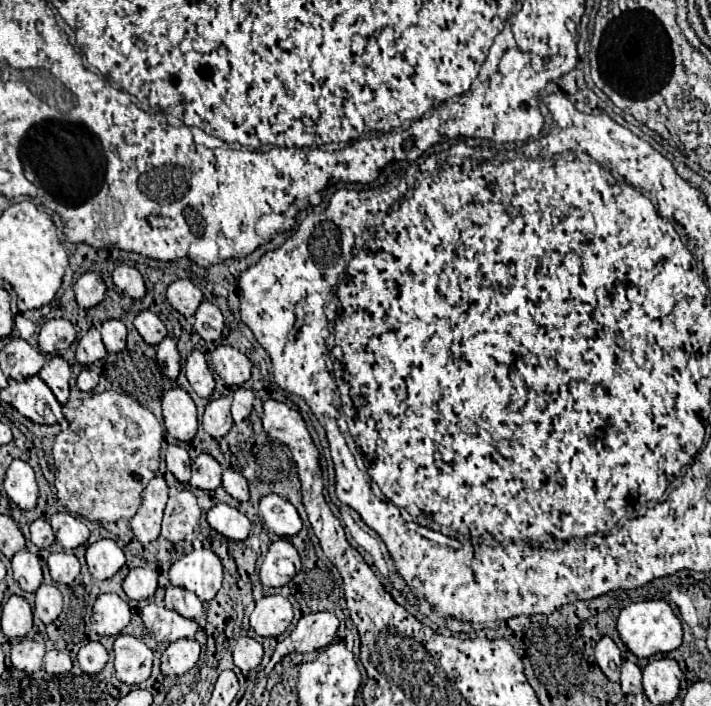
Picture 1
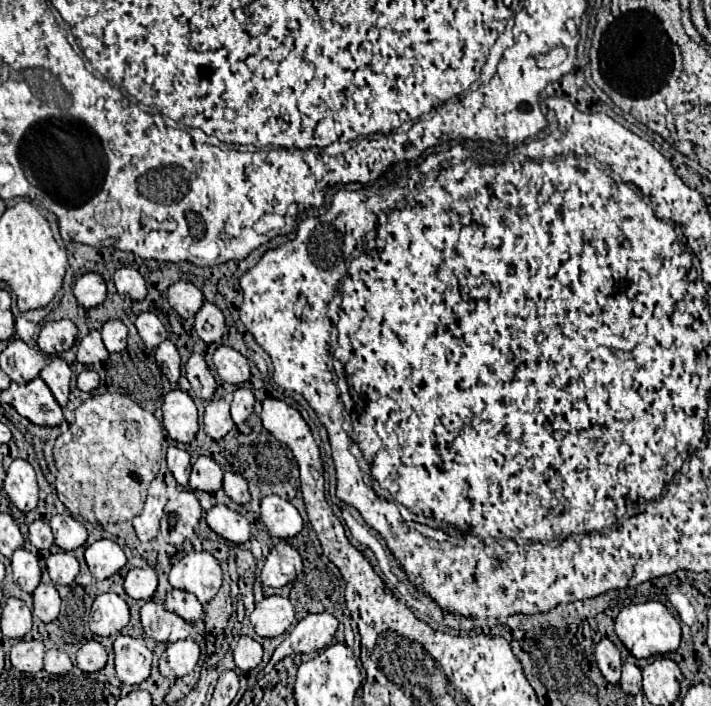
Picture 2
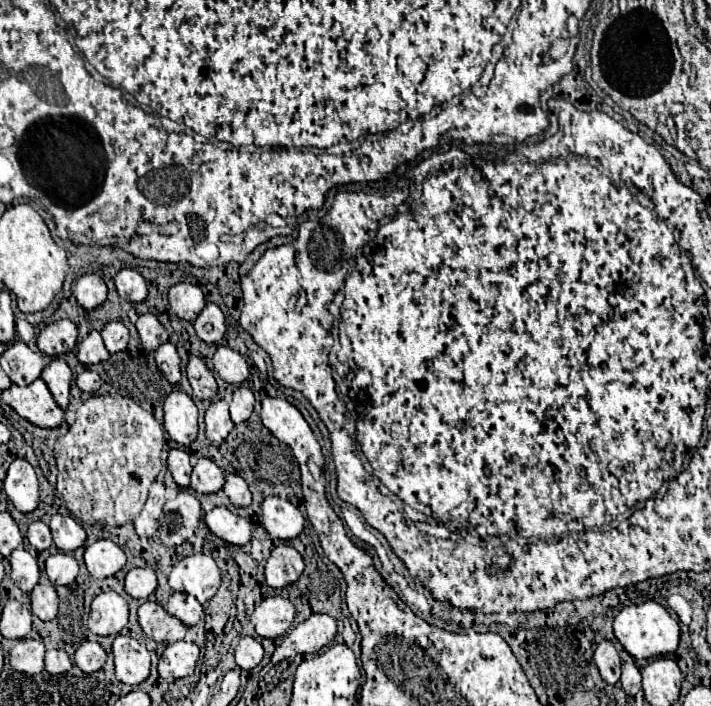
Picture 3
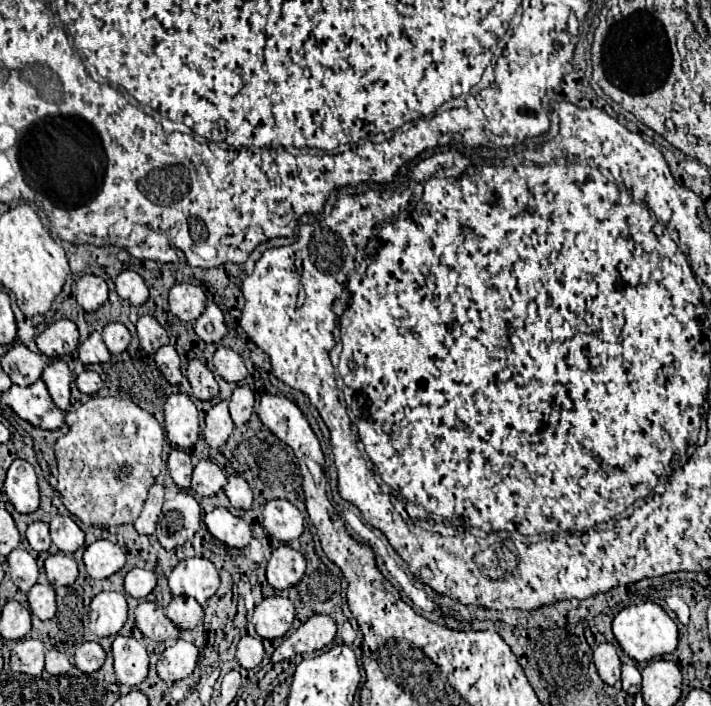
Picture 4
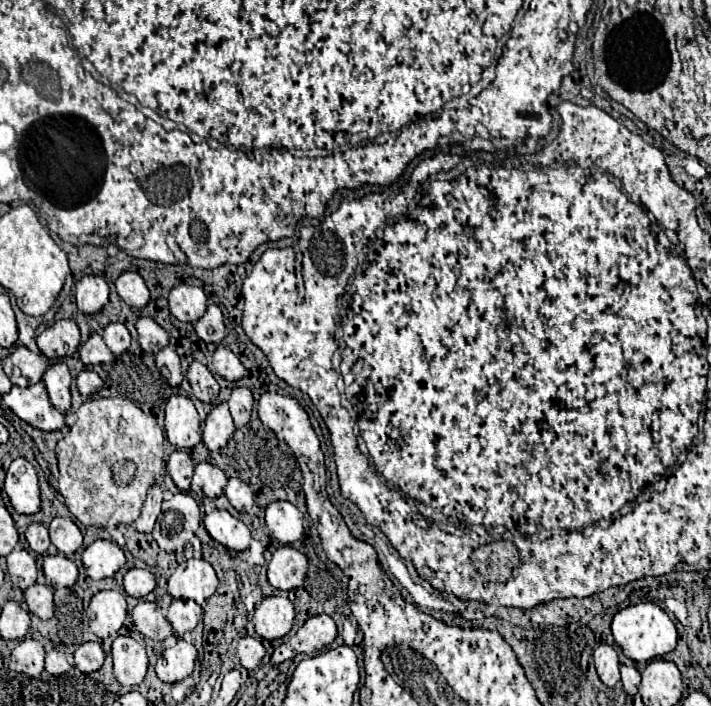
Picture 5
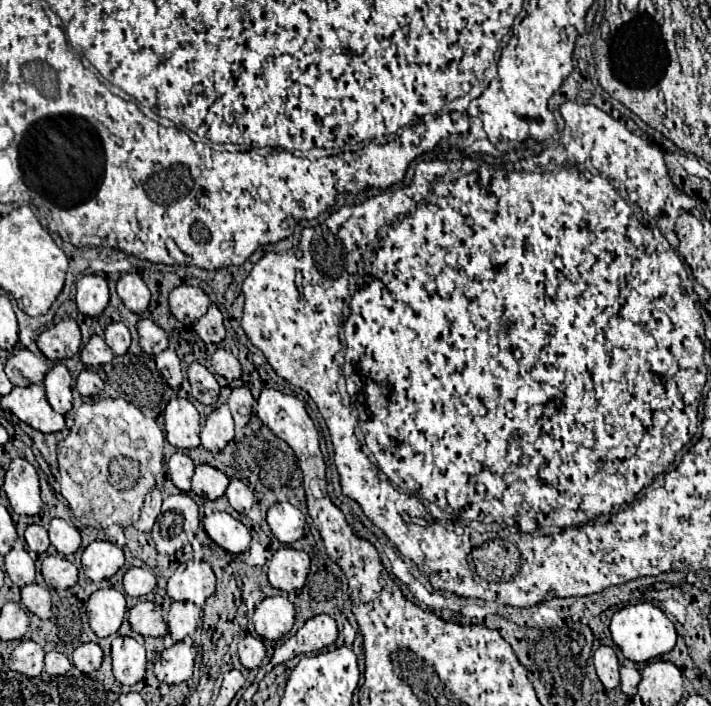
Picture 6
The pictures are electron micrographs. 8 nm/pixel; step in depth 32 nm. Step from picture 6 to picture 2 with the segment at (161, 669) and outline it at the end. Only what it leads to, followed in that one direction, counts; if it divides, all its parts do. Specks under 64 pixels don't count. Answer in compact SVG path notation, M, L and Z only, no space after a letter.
M178 640L168 644L160 656L160 674L166 678L178 678L194 670L200 658L200 646L194 640Z

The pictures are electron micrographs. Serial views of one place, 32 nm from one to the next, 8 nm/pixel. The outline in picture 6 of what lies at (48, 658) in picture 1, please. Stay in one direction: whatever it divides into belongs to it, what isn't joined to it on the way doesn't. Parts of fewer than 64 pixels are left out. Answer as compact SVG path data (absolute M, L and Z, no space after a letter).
M52 650L46 654L46 672L52 674L52 676L60 676L60 674L66 674L68 670L72 668L68 656Z

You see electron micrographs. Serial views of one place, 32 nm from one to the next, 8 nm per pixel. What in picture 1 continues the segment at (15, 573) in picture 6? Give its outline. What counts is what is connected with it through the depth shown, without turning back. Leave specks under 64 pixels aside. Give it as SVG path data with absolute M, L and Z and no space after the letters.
M20 550L12 558L12 570L14 570L16 582L26 592L36 592L36 588L44 582L40 560L34 554L30 554L28 550Z

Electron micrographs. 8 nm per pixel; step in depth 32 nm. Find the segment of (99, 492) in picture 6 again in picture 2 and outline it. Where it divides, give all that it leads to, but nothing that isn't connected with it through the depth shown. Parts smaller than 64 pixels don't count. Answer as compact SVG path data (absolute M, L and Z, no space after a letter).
M116 392L90 396L76 408L76 420L68 432L60 434L54 444L60 502L72 516L86 522L132 520L146 500L148 484L160 470L162 440L164 426L132 398Z

